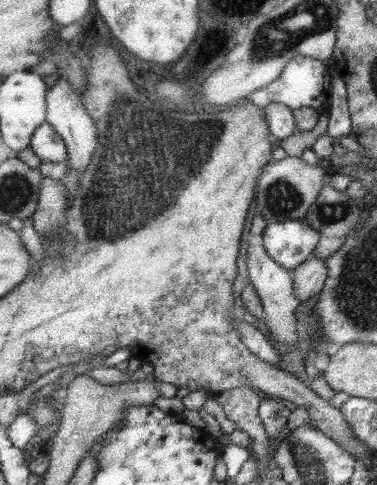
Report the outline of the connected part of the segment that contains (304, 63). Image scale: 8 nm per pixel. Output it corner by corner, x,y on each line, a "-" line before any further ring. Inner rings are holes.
295,56
286,63
276,80
266,85
266,94
270,103
278,103
296,110
310,108
316,110
324,118
330,112
330,100
334,100
334,80
331,80
332,62
328,60
314,60
309,56

